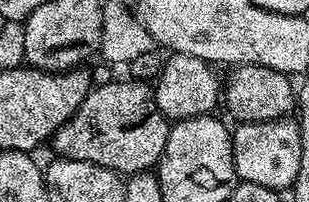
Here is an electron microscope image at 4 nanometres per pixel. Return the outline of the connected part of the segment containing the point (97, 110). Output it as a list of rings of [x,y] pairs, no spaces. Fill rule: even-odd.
[[[125,80],[95,85],[80,108],[54,133],[54,154],[68,160],[84,160],[131,176],[157,167],[171,123],[160,112],[153,89],[147,83]]]

